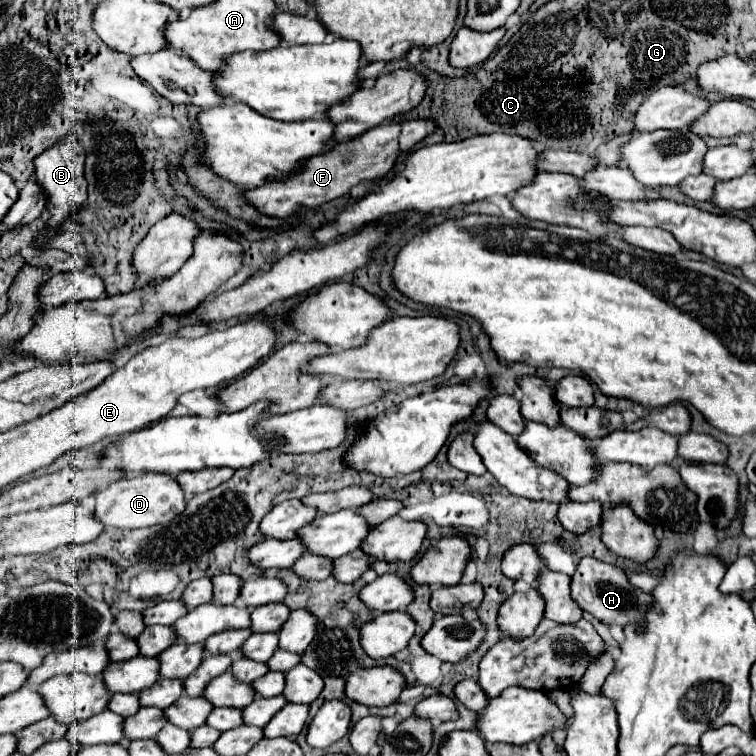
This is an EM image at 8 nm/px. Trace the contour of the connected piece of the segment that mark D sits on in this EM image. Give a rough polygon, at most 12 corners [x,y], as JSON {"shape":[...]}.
{"shape":[[159,473],[121,477],[97,491],[105,527],[165,525],[187,503]]}

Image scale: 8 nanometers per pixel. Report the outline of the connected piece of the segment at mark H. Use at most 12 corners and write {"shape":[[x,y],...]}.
{"shape":[[583,557],[571,597],[599,621],[641,621],[649,593],[621,567]]}

